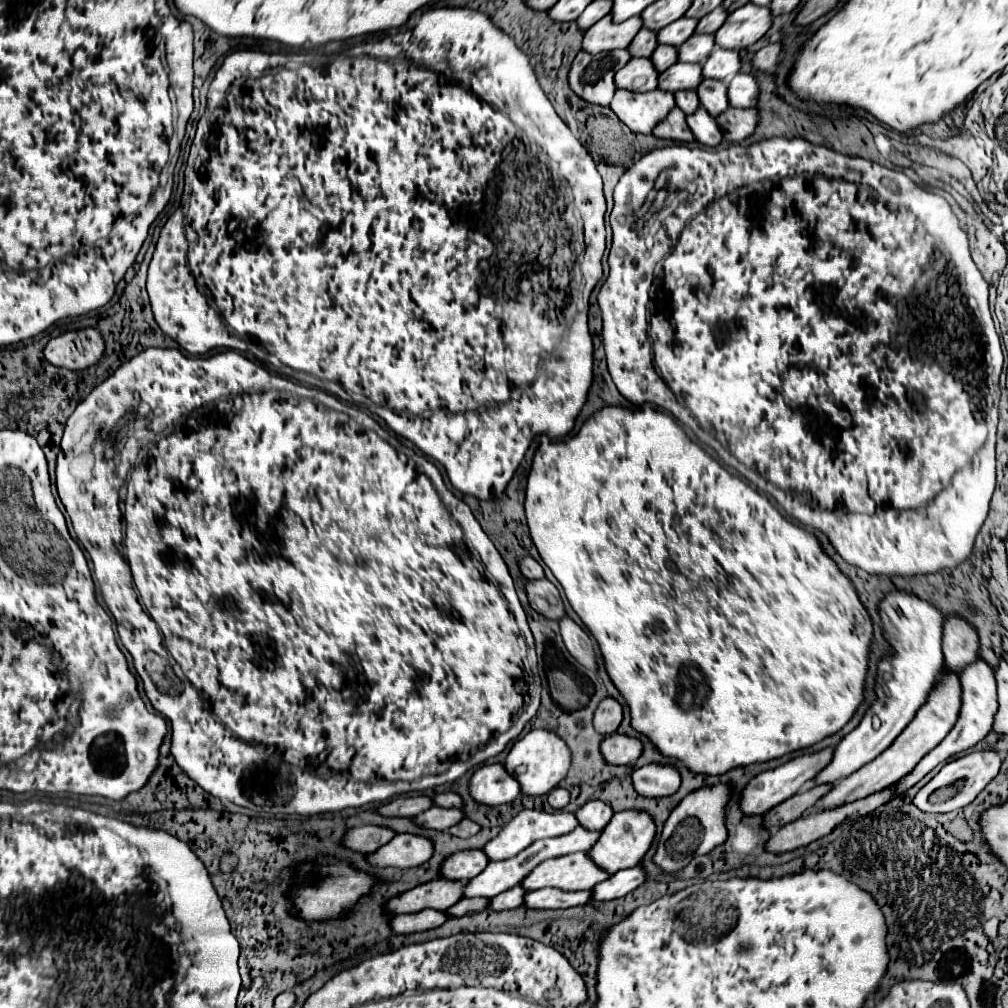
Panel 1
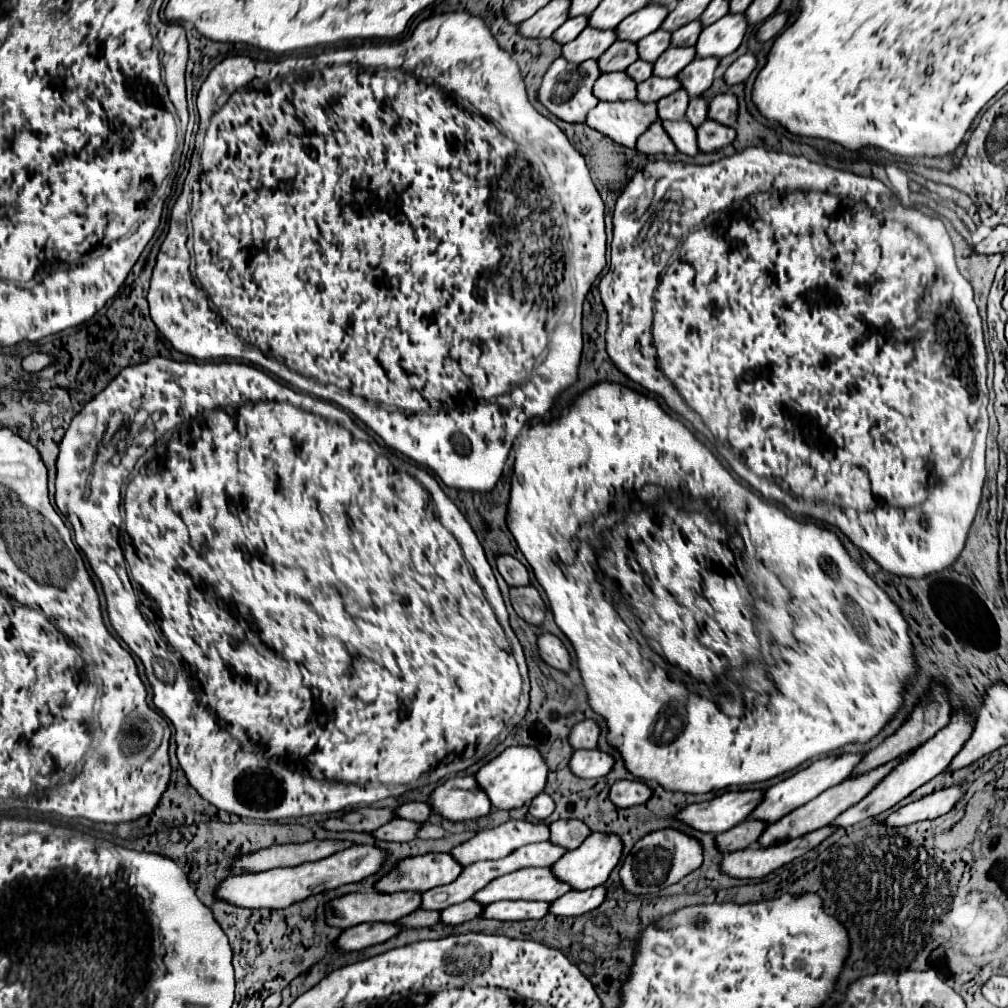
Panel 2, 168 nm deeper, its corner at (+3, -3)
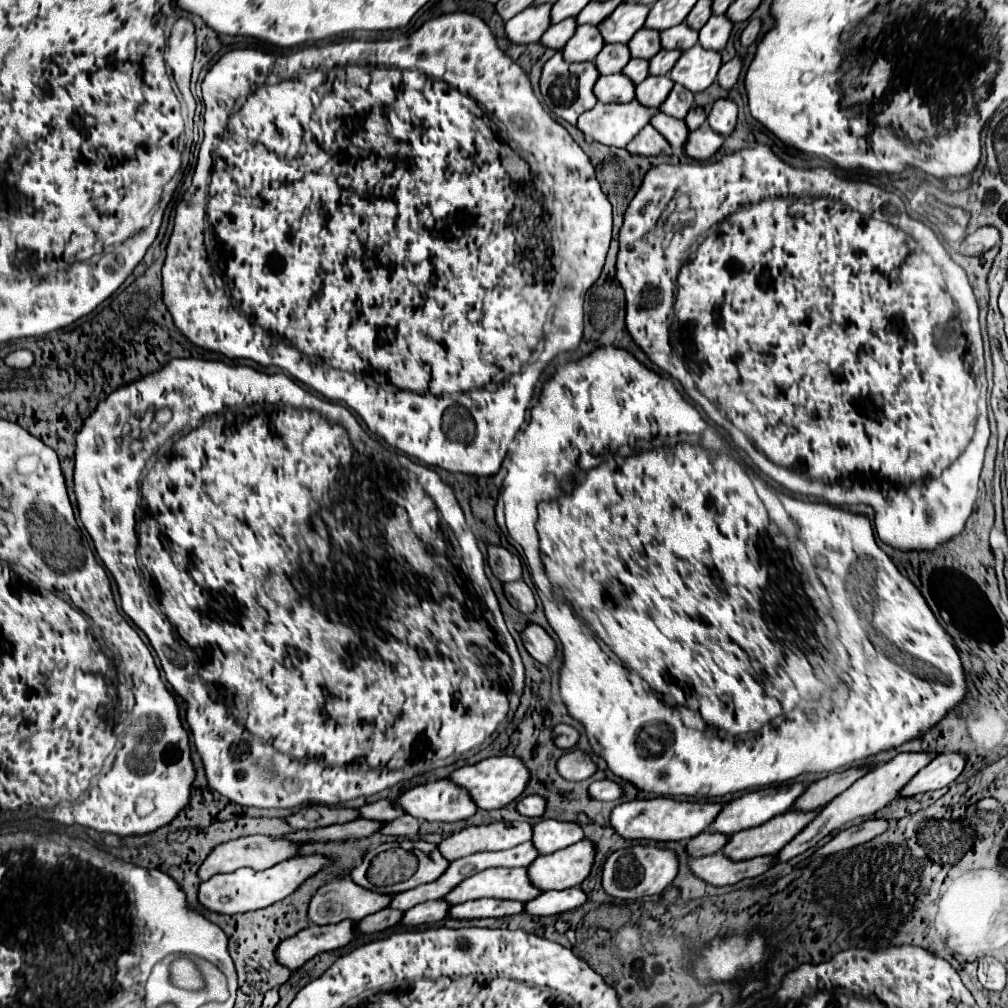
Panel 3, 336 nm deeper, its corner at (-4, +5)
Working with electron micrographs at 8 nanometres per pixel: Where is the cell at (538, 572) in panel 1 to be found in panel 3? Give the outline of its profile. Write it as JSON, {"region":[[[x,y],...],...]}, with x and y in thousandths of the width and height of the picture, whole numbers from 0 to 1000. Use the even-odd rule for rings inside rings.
{"region":[[[500,542],[484,544],[484,560],[496,577],[510,577],[518,573],[518,558]]]}

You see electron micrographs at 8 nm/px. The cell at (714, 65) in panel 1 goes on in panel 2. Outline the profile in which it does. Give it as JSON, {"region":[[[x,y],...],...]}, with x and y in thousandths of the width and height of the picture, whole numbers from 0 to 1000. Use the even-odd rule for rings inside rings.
{"region":[[[689,58],[686,63],[680,65],[680,69],[672,73],[672,79],[684,91],[686,97],[691,97],[705,85],[711,63],[711,58]]]}

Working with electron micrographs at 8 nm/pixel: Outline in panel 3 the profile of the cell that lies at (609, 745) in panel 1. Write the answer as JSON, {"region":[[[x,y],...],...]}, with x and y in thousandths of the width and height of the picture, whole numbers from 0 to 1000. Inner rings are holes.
{"region":[[[571,742],[571,744],[560,748],[554,754],[554,766],[562,774],[575,776],[575,774],[581,774],[581,772],[585,772],[585,770],[591,768],[591,758],[589,758],[589,754],[581,746],[577,746],[577,744]]]}

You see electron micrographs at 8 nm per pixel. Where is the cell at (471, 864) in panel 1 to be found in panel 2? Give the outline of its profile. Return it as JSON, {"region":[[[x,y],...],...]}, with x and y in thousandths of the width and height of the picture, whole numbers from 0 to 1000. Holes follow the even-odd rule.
{"region":[[[418,847],[406,849],[394,855],[394,861],[378,869],[370,881],[378,887],[388,885],[422,885],[432,879],[445,877],[457,867],[459,859],[443,847]]]}

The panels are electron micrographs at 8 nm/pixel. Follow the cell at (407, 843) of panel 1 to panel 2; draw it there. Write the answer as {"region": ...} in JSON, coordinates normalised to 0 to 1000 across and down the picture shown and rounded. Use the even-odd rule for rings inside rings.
{"region":[[[348,839],[342,843],[336,843],[324,851],[318,851],[314,855],[305,855],[293,861],[271,861],[267,865],[257,865],[255,869],[229,869],[221,873],[213,881],[213,889],[225,897],[237,899],[237,901],[285,901],[297,893],[303,893],[311,887],[316,887],[320,883],[330,883],[334,879],[356,875],[368,867],[372,867],[380,857],[382,845],[372,839]]]}

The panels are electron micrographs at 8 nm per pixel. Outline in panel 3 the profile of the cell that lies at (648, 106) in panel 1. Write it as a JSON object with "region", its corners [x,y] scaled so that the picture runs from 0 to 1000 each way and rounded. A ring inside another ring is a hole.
{"region":[[[627,99],[623,103],[591,103],[573,117],[573,127],[587,139],[619,147],[647,119],[653,107],[643,107]]]}

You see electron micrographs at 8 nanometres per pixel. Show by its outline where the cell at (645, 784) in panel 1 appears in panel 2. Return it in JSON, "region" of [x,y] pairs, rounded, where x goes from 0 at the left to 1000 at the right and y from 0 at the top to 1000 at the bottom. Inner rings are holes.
{"region":[[[614,774],[604,782],[602,792],[612,798],[612,802],[626,802],[640,798],[646,792],[646,782],[632,774]]]}

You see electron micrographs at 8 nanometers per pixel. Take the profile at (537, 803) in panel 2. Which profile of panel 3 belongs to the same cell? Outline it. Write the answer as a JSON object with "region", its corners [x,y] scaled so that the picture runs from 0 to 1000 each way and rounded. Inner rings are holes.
{"region":[[[520,790],[514,796],[514,806],[524,812],[536,812],[540,808],[540,790]]]}

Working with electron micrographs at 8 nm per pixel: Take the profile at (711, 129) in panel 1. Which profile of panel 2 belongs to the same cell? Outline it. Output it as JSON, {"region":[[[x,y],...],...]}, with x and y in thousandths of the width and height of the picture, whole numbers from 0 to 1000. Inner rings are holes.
{"region":[[[660,119],[660,121],[658,121],[658,129],[662,131],[662,135],[666,137],[666,141],[670,143],[670,147],[672,147],[676,153],[682,153],[682,155],[693,153],[689,127],[684,127],[684,123],[680,123],[680,119],[676,119],[676,121]]]}

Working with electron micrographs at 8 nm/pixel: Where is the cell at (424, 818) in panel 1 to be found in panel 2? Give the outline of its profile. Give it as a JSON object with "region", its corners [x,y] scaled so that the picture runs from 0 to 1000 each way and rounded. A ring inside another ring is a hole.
{"region":[[[386,813],[382,819],[374,821],[368,825],[370,831],[374,833],[384,833],[384,835],[406,835],[412,831],[412,825],[418,821],[414,815],[406,813]]]}

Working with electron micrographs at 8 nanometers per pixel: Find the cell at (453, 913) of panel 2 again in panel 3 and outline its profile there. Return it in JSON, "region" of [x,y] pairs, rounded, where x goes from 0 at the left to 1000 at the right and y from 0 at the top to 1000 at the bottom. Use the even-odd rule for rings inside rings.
{"region":[[[433,893],[433,895],[421,895],[417,899],[407,901],[407,905],[401,909],[399,917],[405,919],[415,919],[415,917],[423,917],[423,915],[437,915],[444,909],[446,905],[446,897],[442,897],[442,893]]]}

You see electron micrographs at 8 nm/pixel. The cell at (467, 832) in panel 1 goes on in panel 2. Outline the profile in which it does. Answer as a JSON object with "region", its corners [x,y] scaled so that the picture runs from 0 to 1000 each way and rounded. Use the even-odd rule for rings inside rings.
{"region":[[[420,815],[418,823],[414,823],[414,831],[438,831],[438,829],[441,829],[441,823],[428,815]]]}

